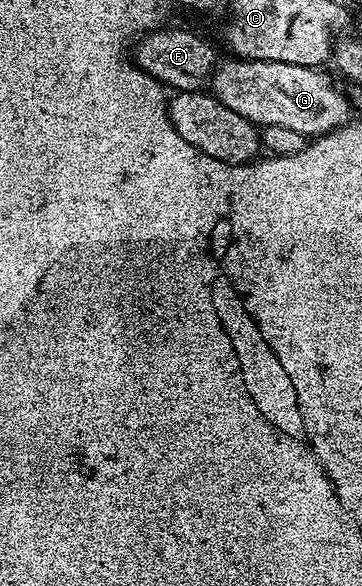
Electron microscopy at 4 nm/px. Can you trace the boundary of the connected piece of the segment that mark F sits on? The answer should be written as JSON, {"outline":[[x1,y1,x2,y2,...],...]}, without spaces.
{"outline":[[160,26,155,31,138,37,133,48,135,67,175,92,198,92,206,89,211,73,217,67,214,46,205,37,198,36,187,28,167,27]]}

